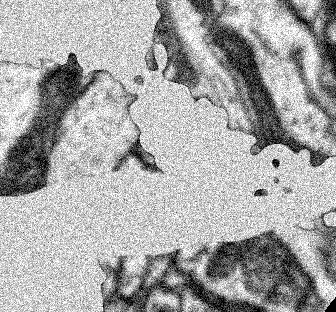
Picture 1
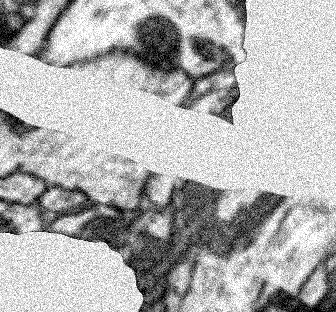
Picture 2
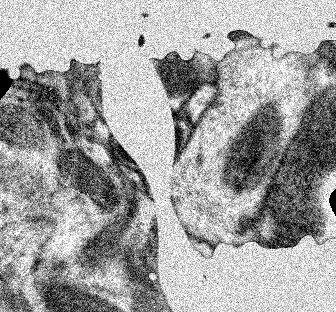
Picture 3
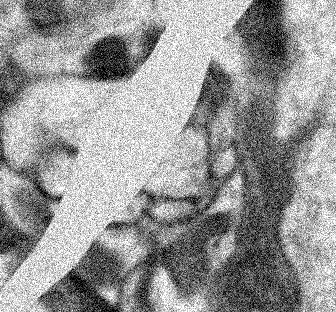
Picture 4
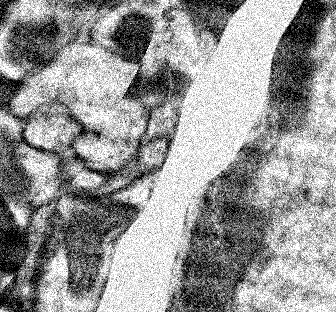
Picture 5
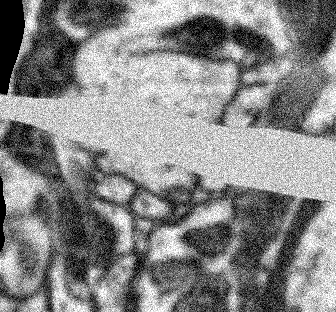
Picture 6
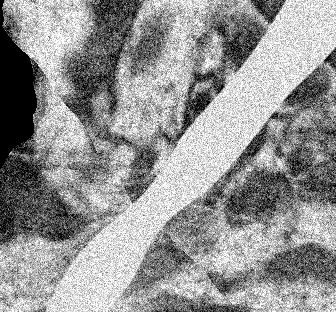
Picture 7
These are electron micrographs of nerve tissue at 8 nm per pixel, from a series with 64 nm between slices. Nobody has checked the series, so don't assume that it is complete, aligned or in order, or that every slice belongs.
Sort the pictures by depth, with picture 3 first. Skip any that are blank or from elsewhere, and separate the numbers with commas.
3, 7, 1, 6, 2, 4, 5

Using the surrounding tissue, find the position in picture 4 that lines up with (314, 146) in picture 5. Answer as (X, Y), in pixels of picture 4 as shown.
(315, 87)

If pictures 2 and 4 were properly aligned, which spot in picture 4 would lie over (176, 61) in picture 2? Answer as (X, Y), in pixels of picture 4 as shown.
(123, 66)

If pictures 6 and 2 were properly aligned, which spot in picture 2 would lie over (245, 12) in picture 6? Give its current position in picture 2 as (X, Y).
(196, 16)

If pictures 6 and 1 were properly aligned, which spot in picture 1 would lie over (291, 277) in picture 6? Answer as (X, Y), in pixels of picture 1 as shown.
(286, 129)

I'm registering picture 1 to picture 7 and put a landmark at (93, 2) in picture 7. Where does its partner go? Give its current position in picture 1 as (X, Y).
(7, 145)

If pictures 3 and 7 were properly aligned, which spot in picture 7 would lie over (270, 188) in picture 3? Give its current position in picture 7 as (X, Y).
(116, 59)

